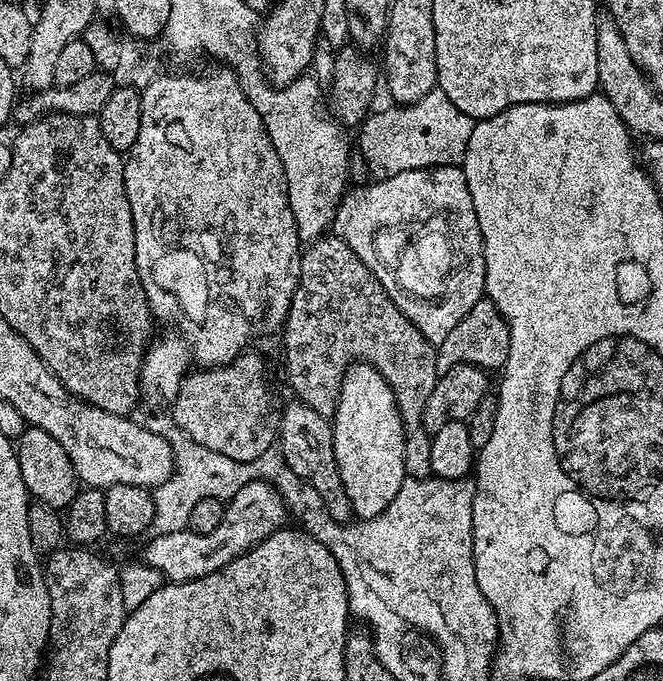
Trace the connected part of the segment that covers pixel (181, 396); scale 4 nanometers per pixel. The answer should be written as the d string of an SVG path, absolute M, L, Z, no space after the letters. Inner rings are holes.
M249 350L244 355L214 368L201 367L189 371L176 399L171 401L171 423L177 424L198 446L206 446L206 450L218 450L218 454L226 454L226 458L234 458L234 462L250 462L256 460L267 448L273 447L278 440L278 408L272 405L272 388L268 385L268 372L264 369L264 360Z

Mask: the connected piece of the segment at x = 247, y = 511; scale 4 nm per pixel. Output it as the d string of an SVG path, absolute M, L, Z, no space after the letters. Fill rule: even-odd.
M255 480L242 486L242 490L232 496L231 503L236 504L236 520L232 514L225 514L222 522L210 534L194 534L185 530L153 535L153 540L144 548L143 563L149 568L157 568L161 577L168 582L181 584L187 580L197 580L222 570L222 566L234 562L234 558L285 527L289 519L288 510L284 507L284 500L278 490L264 480Z

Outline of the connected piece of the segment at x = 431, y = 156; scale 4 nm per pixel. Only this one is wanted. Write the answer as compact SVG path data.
M439 86L431 88L414 104L389 105L382 107L378 112L369 111L365 116L366 158L364 160L370 167L373 181L392 178L410 170L442 165L457 166L463 163L475 120L458 109Z

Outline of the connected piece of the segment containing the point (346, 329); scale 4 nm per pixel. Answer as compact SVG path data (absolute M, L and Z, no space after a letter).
M324 234L311 241L303 249L300 258L300 281L294 298L290 302L288 317L282 329L284 340L284 364L288 367L288 380L296 391L295 399L301 404L310 406L310 410L324 412L324 396L335 397L340 387L340 377L350 358L371 364L388 380L396 405L400 407L400 420L404 424L404 475L413 480L426 480L432 476L430 466L430 446L432 438L424 428L422 420L423 404L429 398L438 377L436 371L437 345L431 344L398 310L387 290L370 274L370 270L361 258L333 234Z

